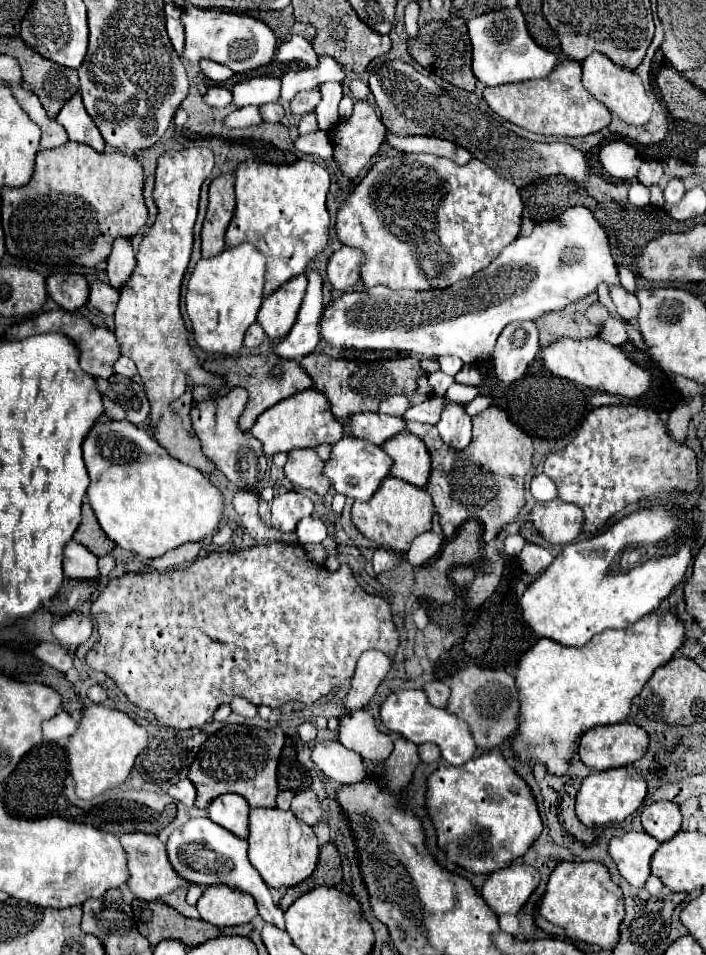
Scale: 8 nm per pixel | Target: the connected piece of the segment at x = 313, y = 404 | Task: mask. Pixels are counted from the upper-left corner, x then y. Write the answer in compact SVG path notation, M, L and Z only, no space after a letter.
M316 388L292 394L290 398L278 402L278 406L272 406L270 410L262 412L252 428L252 434L262 442L266 456L274 456L276 452L290 452L294 448L316 448L318 444L336 444L344 436L342 422L336 420L330 412L330 402L326 394L318 392Z

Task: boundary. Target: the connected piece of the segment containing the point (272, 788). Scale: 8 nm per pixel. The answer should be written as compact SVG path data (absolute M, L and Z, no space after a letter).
M228 724L214 732L198 750L194 762L188 768L188 778L196 786L196 808L208 808L208 804L226 792L246 798L250 808L272 808L278 796L276 768L284 746L284 734L280 728L274 732L260 732L254 728L248 732L244 726Z

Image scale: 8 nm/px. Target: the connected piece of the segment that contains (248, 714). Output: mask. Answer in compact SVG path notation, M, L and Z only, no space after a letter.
M234 698L230 702L230 708L232 708L232 712L236 712L236 714L240 714L244 718L252 718L258 712L258 708L252 702L248 702L246 698Z

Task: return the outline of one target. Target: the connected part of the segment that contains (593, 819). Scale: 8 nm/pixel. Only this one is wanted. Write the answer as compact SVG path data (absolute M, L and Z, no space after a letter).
M632 766L626 768L612 768L604 772L590 772L576 794L576 814L582 824L586 826L608 826L624 822L630 814L634 814L648 792L648 784L642 778L640 772L636 772Z

